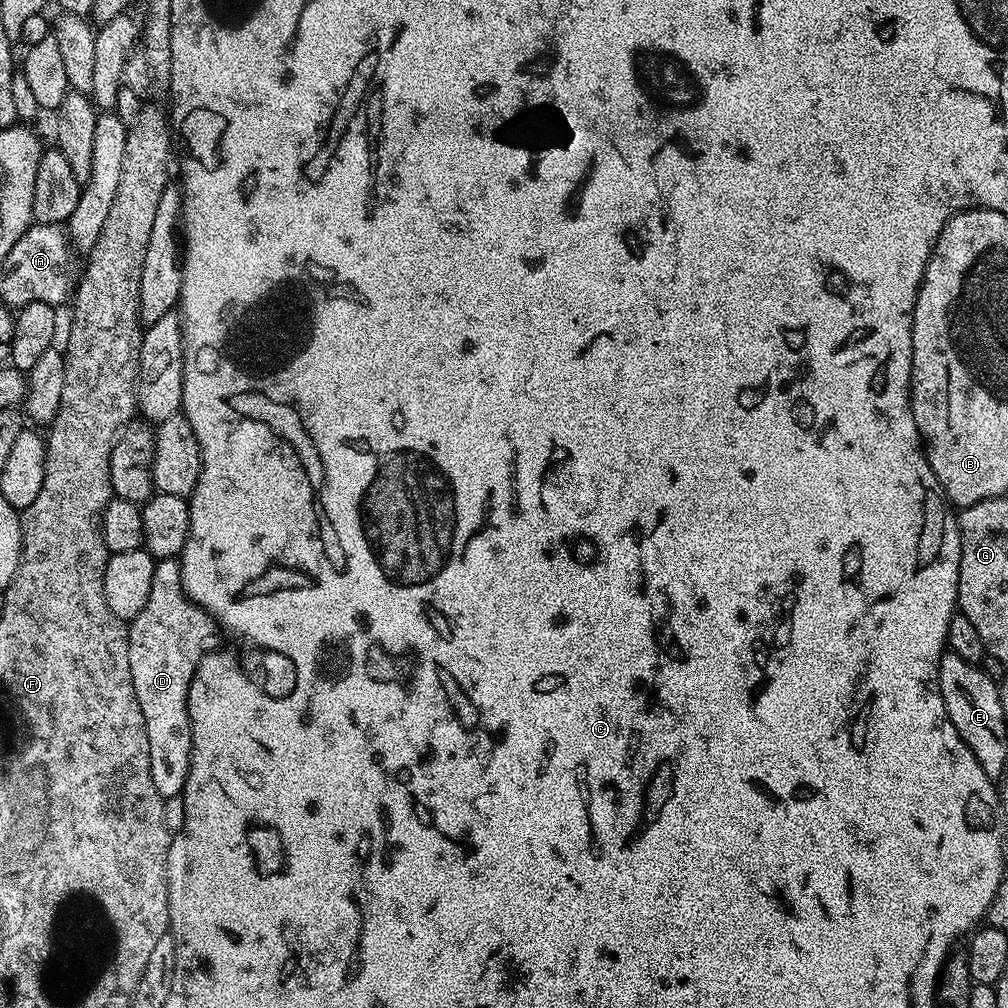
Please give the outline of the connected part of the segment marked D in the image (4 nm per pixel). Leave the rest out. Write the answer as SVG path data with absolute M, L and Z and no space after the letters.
M179 559L157 560L154 570L154 582L150 582L150 598L146 598L146 606L138 610L138 614L128 624L128 653L130 654L130 674L134 682L134 694L138 698L138 706L142 706L142 718L146 722L146 738L150 742L150 774L154 777L154 787L158 794L165 798L169 796L180 796L186 786L186 774L190 770L190 754L192 753L192 727L190 726L190 714L188 713L188 691L190 682L202 662L202 658L207 656L210 651L208 643L212 640L212 635L218 632L218 625L209 616L206 610L202 610L184 592L182 586L182 574L180 573Z

